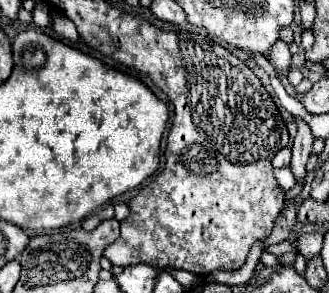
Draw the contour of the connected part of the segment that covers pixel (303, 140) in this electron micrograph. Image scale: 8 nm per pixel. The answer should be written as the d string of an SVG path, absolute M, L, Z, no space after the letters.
M294 117L296 119L296 127L298 127L298 133L294 137L294 145L292 145L292 161L290 161L290 169L296 177L296 183L304 183L306 181L306 161L312 153L312 133L310 133L310 127L304 119L300 117Z

